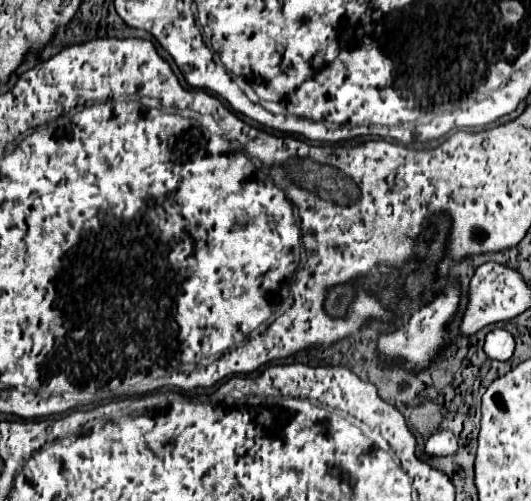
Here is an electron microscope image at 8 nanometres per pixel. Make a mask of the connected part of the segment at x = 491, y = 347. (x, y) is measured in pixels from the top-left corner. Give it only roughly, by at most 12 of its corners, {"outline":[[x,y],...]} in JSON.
{"outline":[[504,328],[486,334],[484,352],[494,360],[510,360],[514,336]]}

